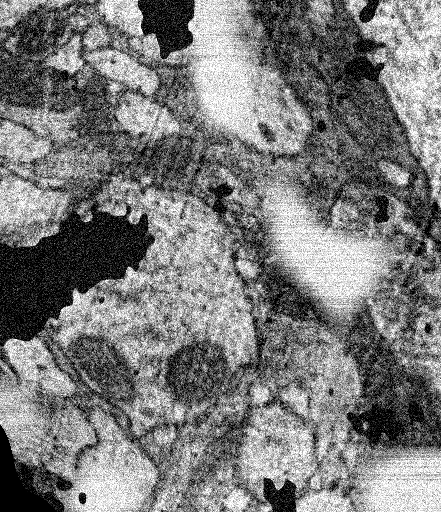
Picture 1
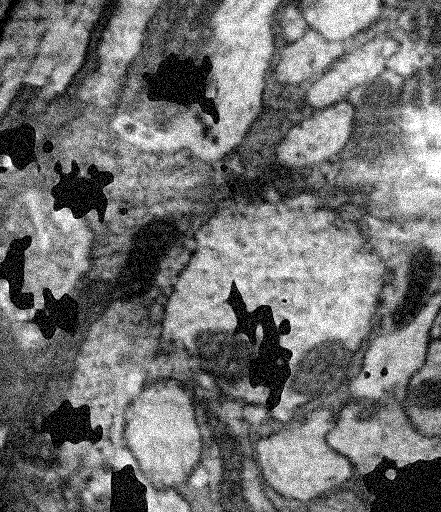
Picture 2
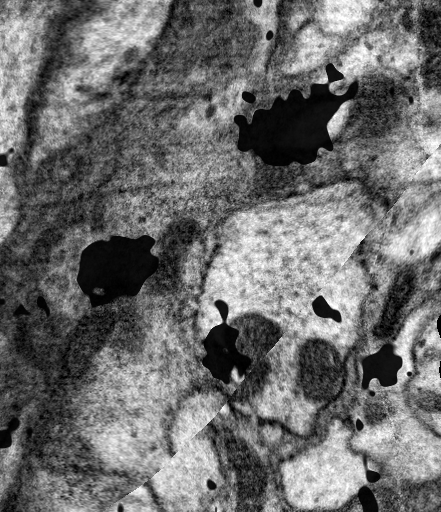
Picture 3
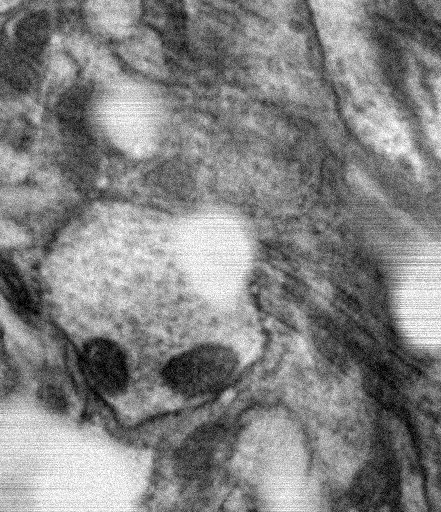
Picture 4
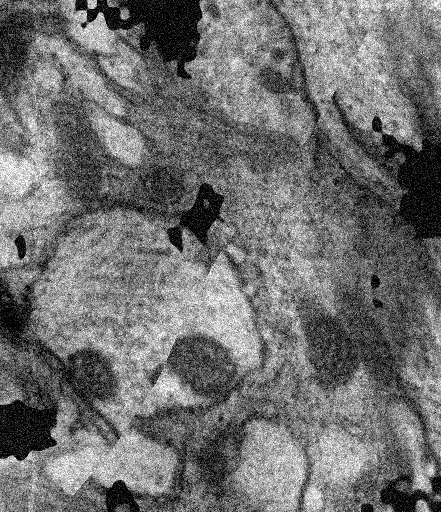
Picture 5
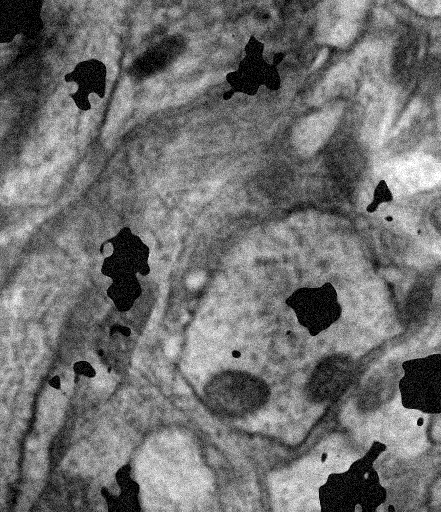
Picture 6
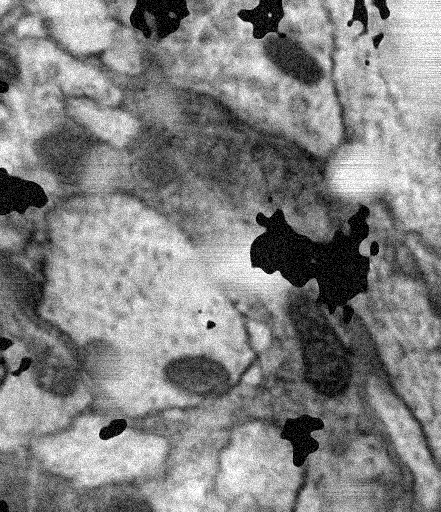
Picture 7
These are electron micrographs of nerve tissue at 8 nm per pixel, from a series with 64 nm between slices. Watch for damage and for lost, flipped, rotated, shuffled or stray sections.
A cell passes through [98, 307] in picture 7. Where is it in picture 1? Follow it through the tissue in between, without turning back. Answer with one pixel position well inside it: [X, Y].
[148, 288]

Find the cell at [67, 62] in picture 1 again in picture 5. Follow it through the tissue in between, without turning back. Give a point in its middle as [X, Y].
[45, 77]

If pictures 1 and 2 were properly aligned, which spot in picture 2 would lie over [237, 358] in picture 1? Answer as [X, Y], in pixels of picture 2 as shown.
[182, 337]

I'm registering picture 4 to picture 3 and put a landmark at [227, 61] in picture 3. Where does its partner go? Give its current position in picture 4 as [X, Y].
[246, 62]

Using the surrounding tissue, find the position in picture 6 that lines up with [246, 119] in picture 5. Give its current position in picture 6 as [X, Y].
[178, 94]

